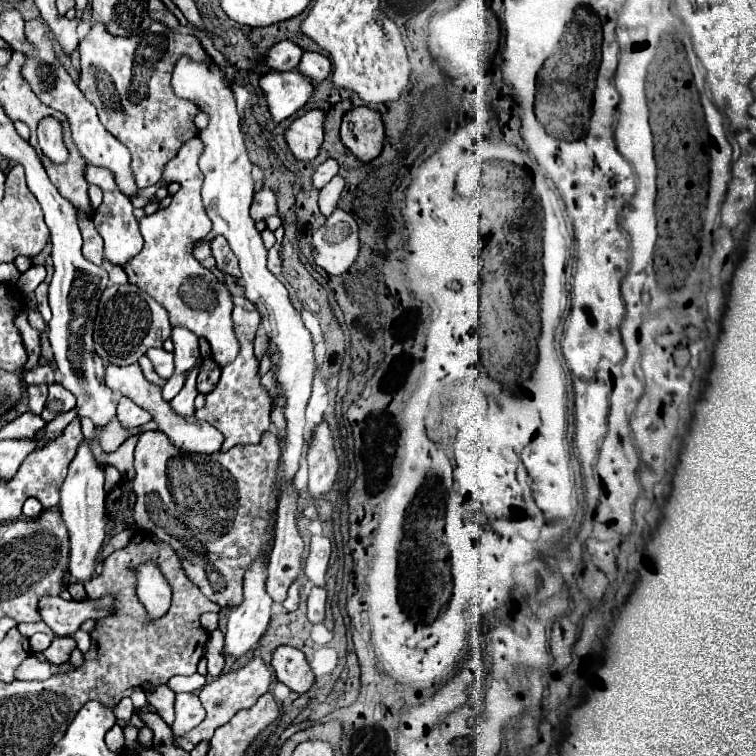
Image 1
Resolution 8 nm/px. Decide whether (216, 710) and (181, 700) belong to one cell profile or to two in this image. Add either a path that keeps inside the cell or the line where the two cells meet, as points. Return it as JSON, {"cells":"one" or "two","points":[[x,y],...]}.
{"cells":"two","points":[[173,734],[184,736],[189,730],[198,726],[205,719],[206,712],[197,694]]}

